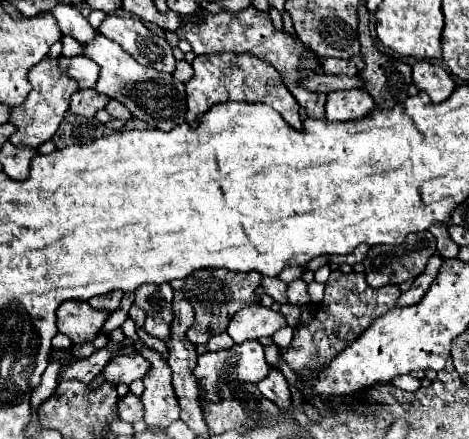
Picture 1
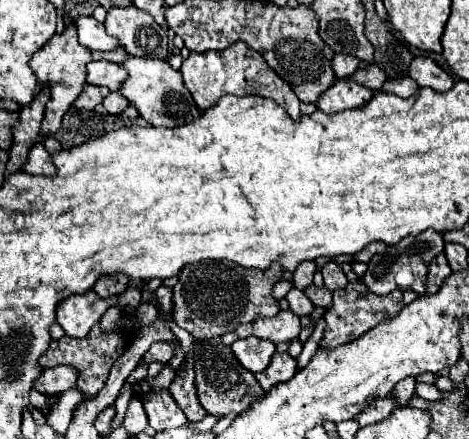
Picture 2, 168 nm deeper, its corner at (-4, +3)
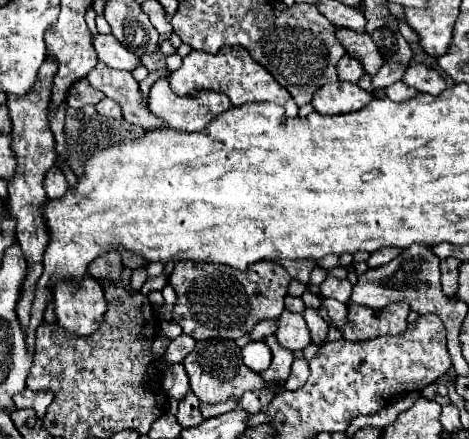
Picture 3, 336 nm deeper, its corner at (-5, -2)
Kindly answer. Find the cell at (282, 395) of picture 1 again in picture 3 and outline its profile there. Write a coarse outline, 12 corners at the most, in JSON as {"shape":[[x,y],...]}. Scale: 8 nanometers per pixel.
{"shape":[[276,335],[264,337],[272,349],[272,363],[262,375],[270,385],[290,375],[292,351],[278,345]]}

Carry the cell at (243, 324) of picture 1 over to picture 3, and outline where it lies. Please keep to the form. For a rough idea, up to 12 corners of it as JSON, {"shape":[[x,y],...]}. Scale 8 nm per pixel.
{"shape":[[284,311],[276,337],[282,347],[304,349],[312,341],[302,313]]}

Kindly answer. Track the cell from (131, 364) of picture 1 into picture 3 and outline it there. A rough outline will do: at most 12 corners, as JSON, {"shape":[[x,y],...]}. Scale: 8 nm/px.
{"shape":[[182,333],[172,339],[164,359],[168,363],[182,363],[196,341]]}

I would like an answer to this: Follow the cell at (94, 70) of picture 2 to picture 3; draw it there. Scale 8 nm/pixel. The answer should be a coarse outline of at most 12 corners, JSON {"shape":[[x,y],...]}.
{"shape":[[98,63],[88,81],[122,105],[122,117],[142,131],[166,123],[152,115],[130,71]]}

